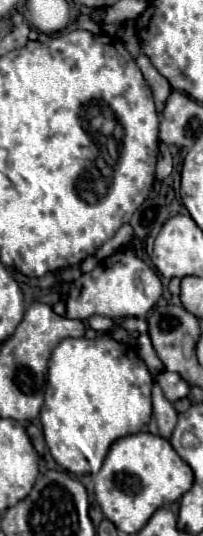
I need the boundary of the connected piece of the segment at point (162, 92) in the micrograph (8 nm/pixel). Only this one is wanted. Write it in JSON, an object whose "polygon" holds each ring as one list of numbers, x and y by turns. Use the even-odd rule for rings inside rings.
{"polygon":[[140,55,140,57,136,59,136,63,138,63,144,79,148,81,148,85,150,85,150,89,152,89,152,93,154,93,158,111,162,111,162,109,164,109,164,103,166,103,166,97,170,95,170,83,154,69,154,65,150,63,150,59,148,59,146,55]]}

